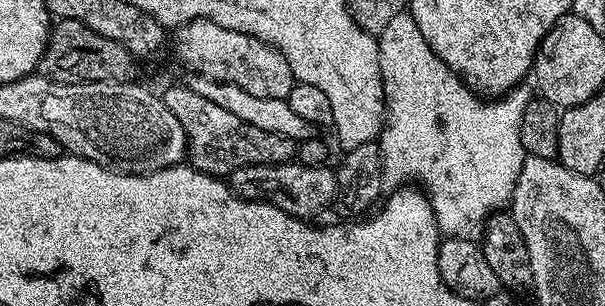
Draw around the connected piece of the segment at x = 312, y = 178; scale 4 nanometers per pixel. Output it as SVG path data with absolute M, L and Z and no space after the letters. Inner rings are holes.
M300 163L287 165L252 165L229 174L227 184L239 197L251 201L266 201L287 215L302 219L317 219L339 194L337 174L328 164L307 167Z

